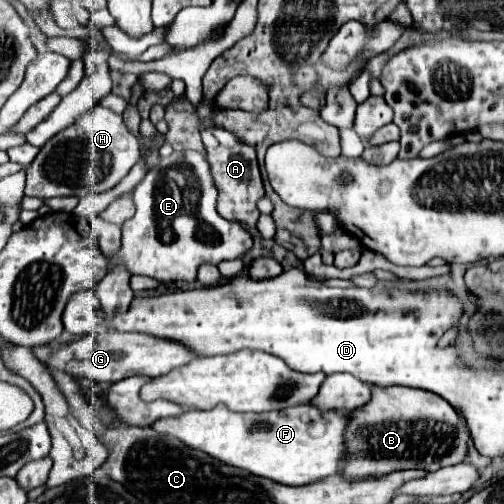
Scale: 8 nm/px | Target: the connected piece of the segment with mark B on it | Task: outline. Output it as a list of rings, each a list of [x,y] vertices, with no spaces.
[[[371,384],[371,400],[349,412],[343,436],[347,454],[341,460],[341,476],[371,478],[407,468],[433,472],[463,462],[469,432],[459,422],[453,406],[439,394],[407,386]]]

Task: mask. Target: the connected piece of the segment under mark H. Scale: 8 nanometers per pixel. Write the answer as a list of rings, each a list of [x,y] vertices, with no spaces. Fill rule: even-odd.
[[[97,104],[93,112],[81,116],[71,128],[59,132],[49,140],[31,166],[27,168],[25,196],[53,198],[53,196],[75,196],[81,188],[91,188],[91,192],[101,194],[117,186],[127,172],[139,160],[139,142],[125,128],[123,118]]]

